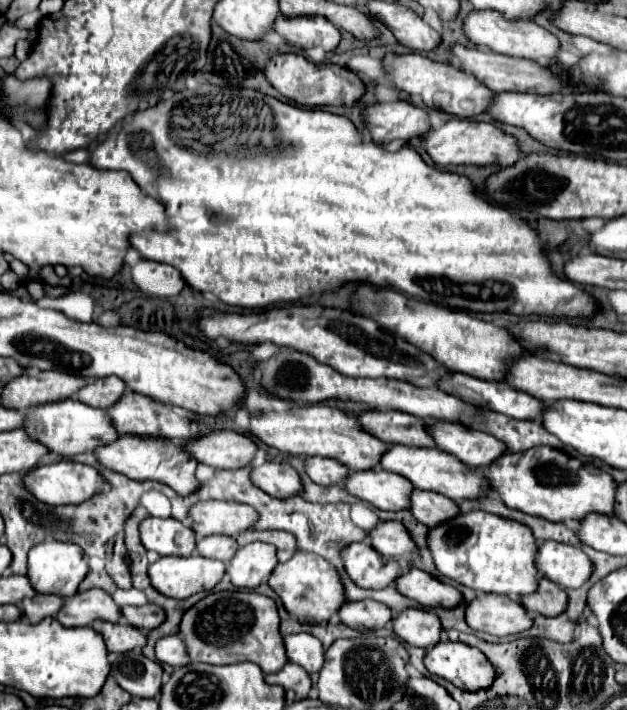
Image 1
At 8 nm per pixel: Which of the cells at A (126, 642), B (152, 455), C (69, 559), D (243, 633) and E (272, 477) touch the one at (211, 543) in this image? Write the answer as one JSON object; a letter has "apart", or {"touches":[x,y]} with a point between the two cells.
{"A":"apart","B":"apart","C":"apart","D":"apart","E":"apart"}

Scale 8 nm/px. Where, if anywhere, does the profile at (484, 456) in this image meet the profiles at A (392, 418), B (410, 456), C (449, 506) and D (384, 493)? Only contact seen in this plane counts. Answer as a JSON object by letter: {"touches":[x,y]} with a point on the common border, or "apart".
{"A":{"touches":[428,434]},"B":{"touches":[455,456]},"C":"apart","D":"apart"}

